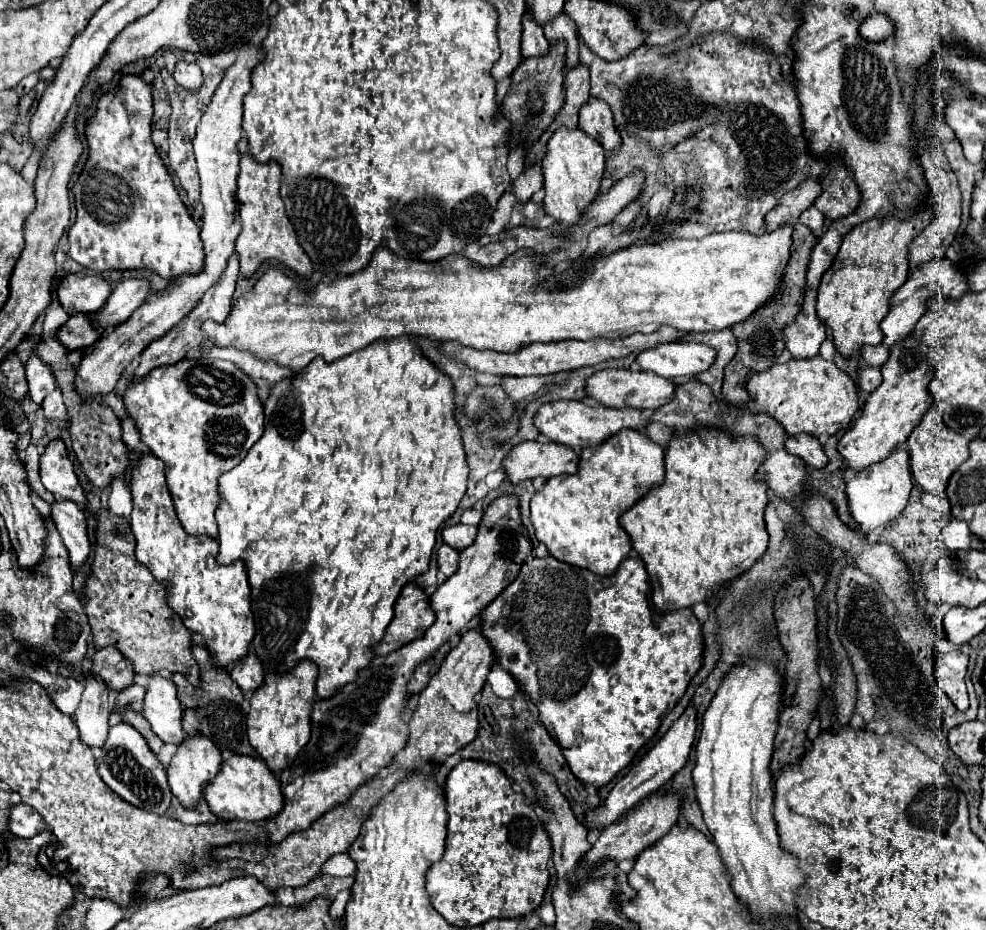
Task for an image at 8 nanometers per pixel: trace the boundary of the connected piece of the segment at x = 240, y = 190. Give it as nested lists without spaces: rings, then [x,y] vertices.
[[[245,154],[239,164],[239,176],[237,176],[237,210],[241,216],[243,230],[237,238],[235,252],[241,260],[241,276],[251,278],[259,266],[267,260],[277,260],[291,268],[297,276],[309,278],[313,272],[311,260],[307,260],[307,254],[299,248],[295,230],[291,228],[291,222],[287,220],[283,200],[279,198],[279,184],[281,184],[281,168],[279,164],[267,162],[259,164],[253,156]]]

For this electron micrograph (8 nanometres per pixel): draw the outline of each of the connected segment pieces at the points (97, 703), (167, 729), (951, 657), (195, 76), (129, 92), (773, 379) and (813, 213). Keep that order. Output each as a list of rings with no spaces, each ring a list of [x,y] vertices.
[[[99,676],[85,678],[85,690],[75,712],[75,724],[87,746],[103,746],[109,730],[109,690]]]
[[[159,672],[149,674],[149,684],[145,686],[143,716],[151,724],[151,730],[167,744],[179,744],[187,736],[181,728],[183,706],[177,700],[175,684]]]
[[[951,650],[951,652],[943,654],[941,660],[935,664],[935,678],[941,686],[941,690],[961,712],[965,712],[969,708],[969,698],[967,698],[967,688],[965,688],[967,662],[969,662],[969,658],[963,652]]]
[[[183,58],[177,62],[177,68],[175,68],[175,74],[173,74],[175,82],[189,90],[189,92],[197,92],[201,86],[203,86],[203,74],[201,74],[201,68],[197,62],[185,62]]]
[[[123,76],[119,88],[101,96],[95,116],[87,124],[89,160],[73,186],[77,218],[69,228],[69,256],[93,270],[141,270],[147,268],[161,278],[179,278],[183,274],[199,274],[205,264],[205,252],[199,228],[181,202],[173,180],[151,142],[151,88],[139,76]]]
[[[821,356],[809,360],[793,358],[785,364],[775,364],[765,372],[753,374],[747,382],[747,392],[751,396],[751,400],[747,402],[751,414],[765,412],[777,422],[781,422],[785,426],[787,436],[791,436],[785,442],[787,452],[803,458],[805,464],[811,468],[823,468],[829,462],[817,438],[833,436],[839,430],[845,430],[851,424],[855,412],[859,410],[855,382],[843,370],[839,370],[835,362],[825,360]]]
[[[807,208],[805,212],[803,212],[803,216],[801,216],[801,220],[803,220],[803,224],[805,226],[809,226],[811,230],[821,230],[823,228],[823,214],[817,210],[817,208]]]

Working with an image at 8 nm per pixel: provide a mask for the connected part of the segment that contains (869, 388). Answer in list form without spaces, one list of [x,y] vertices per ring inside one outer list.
[[[873,366],[861,368],[861,370],[857,370],[857,374],[859,374],[859,388],[863,392],[867,392],[867,394],[873,392],[875,386],[881,384],[881,372],[879,372],[879,368],[873,368]]]

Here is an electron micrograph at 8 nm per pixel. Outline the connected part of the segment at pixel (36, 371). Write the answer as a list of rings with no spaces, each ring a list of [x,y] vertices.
[[[31,354],[25,362],[25,376],[29,384],[29,396],[35,404],[41,404],[43,398],[51,394],[57,386],[55,378],[51,376],[51,370],[35,354]]]

